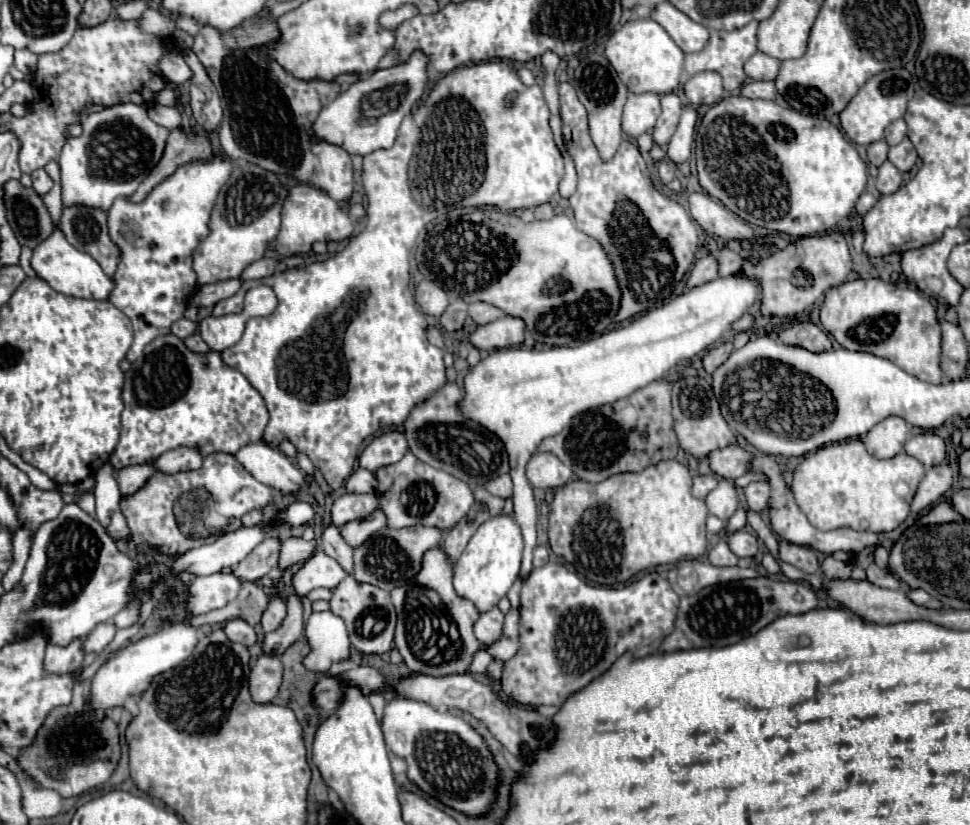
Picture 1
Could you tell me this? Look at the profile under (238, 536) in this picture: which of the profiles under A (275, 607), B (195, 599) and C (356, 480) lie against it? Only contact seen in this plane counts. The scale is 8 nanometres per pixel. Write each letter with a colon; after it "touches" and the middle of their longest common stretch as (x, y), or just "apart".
A: apart
B: touches (207, 575)
C: apart

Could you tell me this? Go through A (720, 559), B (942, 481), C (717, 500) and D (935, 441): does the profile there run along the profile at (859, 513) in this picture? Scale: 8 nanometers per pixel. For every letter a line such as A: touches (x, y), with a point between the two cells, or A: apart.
A: apart
B: touches (915, 491)
C: apart
D: touches (915, 457)

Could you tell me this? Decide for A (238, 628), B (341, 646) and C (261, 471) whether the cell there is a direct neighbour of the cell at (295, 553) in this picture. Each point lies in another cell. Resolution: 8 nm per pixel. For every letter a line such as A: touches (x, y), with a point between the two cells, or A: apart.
A: apart
B: apart
C: apart

